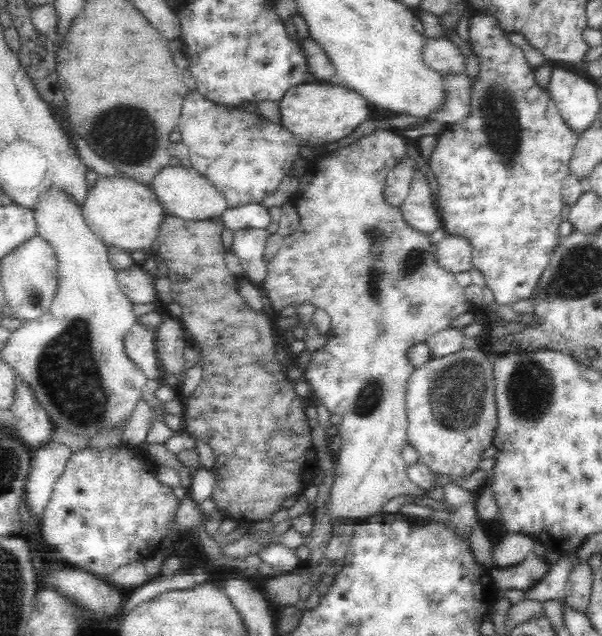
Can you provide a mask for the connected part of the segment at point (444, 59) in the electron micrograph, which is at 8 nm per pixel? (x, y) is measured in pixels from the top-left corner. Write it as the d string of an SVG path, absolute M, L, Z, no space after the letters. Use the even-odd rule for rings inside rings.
M424 37L423 63L441 74L465 71L461 50L447 37Z

